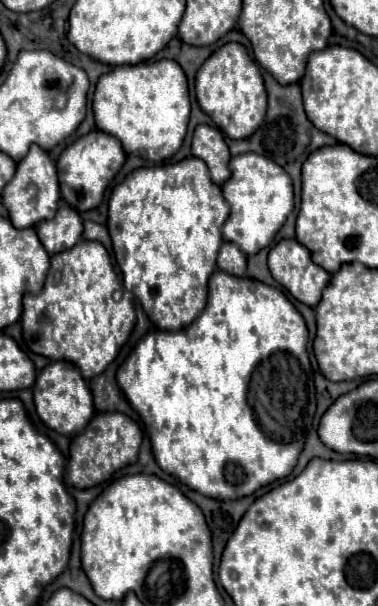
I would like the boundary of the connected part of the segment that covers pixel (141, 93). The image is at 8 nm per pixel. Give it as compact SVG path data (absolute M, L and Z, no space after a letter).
M174 60L116 66L98 80L92 108L100 132L118 138L128 154L162 164L178 152L186 134L190 116L188 82Z

